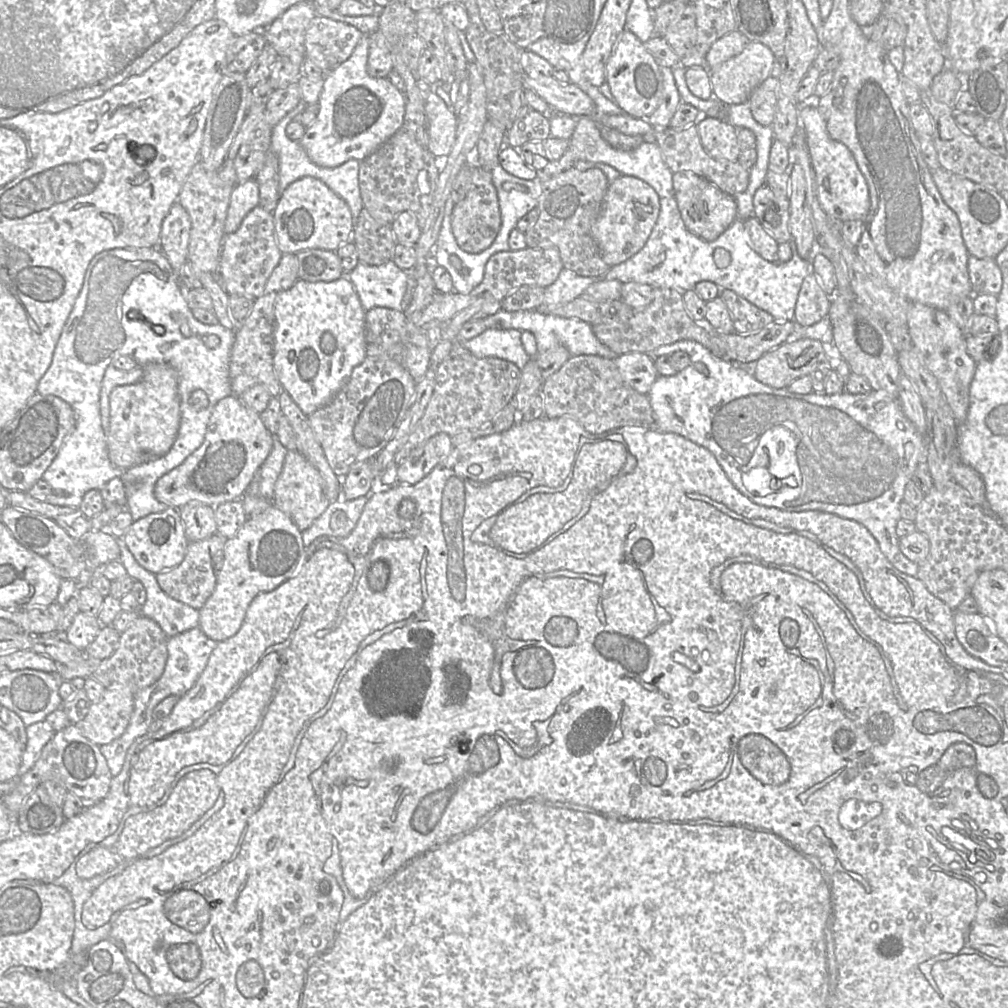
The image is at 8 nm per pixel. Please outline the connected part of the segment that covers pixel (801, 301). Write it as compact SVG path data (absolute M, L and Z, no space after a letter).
M813 274L807 275L799 291L793 321L798 328L807 328L827 317L829 308L830 296Z

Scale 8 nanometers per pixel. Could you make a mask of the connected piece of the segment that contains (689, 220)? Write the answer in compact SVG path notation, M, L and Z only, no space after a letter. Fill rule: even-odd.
M693 172L673 173L674 195L686 228L705 241L716 240L737 219L740 219L734 196Z

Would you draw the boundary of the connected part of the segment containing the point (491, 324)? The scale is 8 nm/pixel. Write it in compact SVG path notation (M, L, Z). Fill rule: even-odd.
M498 311L484 319L486 329L515 329L533 333L537 341L538 353L544 353L552 348L563 346L571 356L598 355L604 358L614 359L618 355L611 351L595 336L592 325L576 318L564 318L551 314L543 314L539 311Z

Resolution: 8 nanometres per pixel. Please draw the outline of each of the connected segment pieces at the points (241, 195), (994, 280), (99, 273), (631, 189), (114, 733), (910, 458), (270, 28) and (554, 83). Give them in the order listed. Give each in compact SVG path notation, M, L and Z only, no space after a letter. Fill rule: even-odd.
M254 179L238 184L232 191L227 216L224 223L224 233L231 234L241 225L245 216L259 206L259 187Z
M969 256L967 270L974 294L998 295L1002 289L1002 274L993 259Z
M114 248L100 252L92 258L86 269L81 291L55 347L52 362L37 386L37 393L54 395L66 401L75 416L74 428L42 476L42 480L51 487L47 503L79 508L88 491L100 490L107 482L120 478L123 474L123 470L115 467L108 456L106 432L100 413L102 380L112 361L121 356L130 356L144 367L148 363L158 362L161 355L168 353L165 350L170 347L170 343L185 340L185 335L192 334L206 344L205 338L210 334L215 335L215 330L224 330L224 326L205 324L193 316L185 299L185 291L179 285L170 262L159 249Z
M621 175L610 182L600 214L591 229L604 262L612 267L640 251L657 222L659 212L659 196L645 181L629 175Z
M106 688L99 700L93 701L87 715L77 724L82 734L98 746L109 744L126 730L134 709L134 695L128 689Z
M681 340L669 345L661 346L649 353L653 359L672 354L685 352L690 358L690 366L674 376L659 376L652 385L648 395L654 415L654 429L678 434L709 450L716 458L733 485L752 502L781 510L820 511L837 515L842 518L854 520L862 524L875 538L881 552L887 560L900 572L909 576L916 576L919 565L909 560L899 548L899 540L896 527L900 517L900 503L903 499L906 485L912 479L912 475L918 464L925 458L925 437L918 432L914 424L905 416L896 397L885 391L872 390L866 394L850 394L847 391L827 395L825 393L812 392L810 394L796 394L787 388L774 389L759 382L751 372L737 368L739 363L731 363L720 359L708 348L692 340Z
M302 1L291 6L262 28L267 46L274 48L279 57L301 63L305 57L305 32L317 15L313 1Z
M526 74L521 77L524 89L532 90L561 114L591 116L595 104L576 84L563 83L554 77L532 78Z

